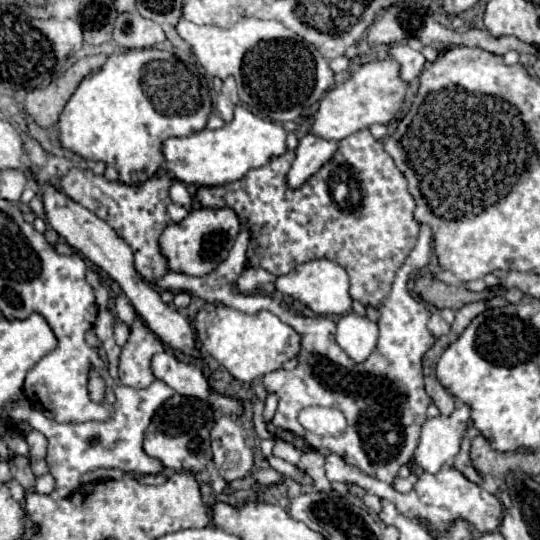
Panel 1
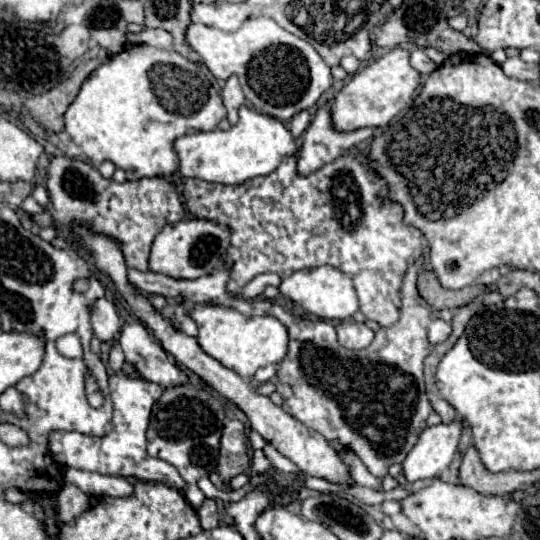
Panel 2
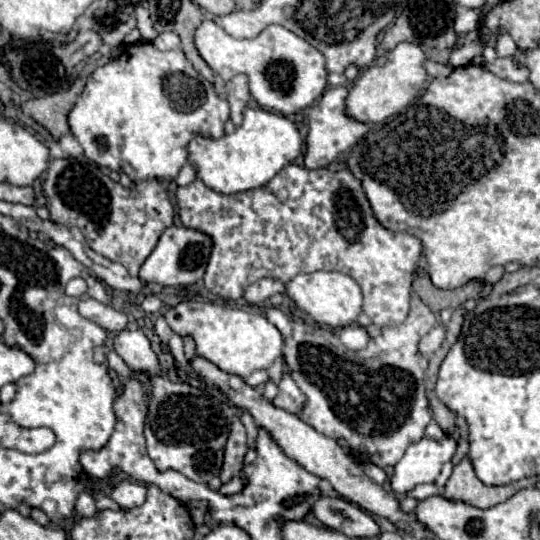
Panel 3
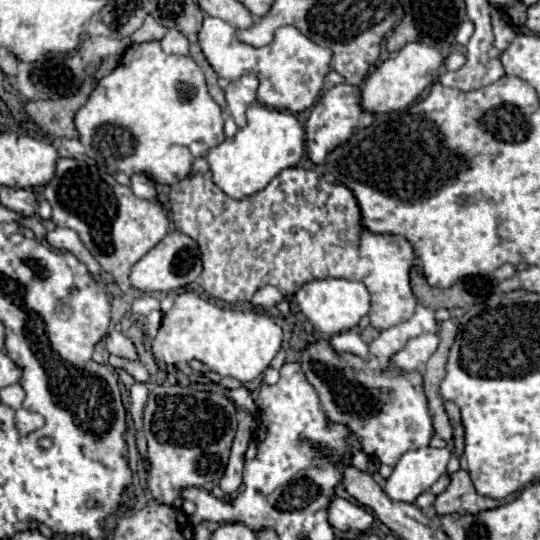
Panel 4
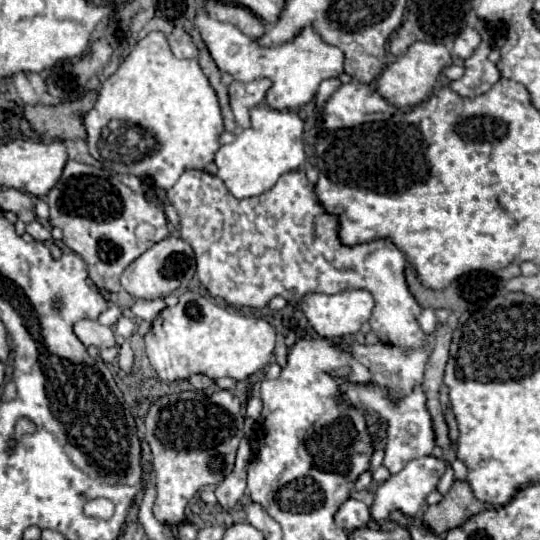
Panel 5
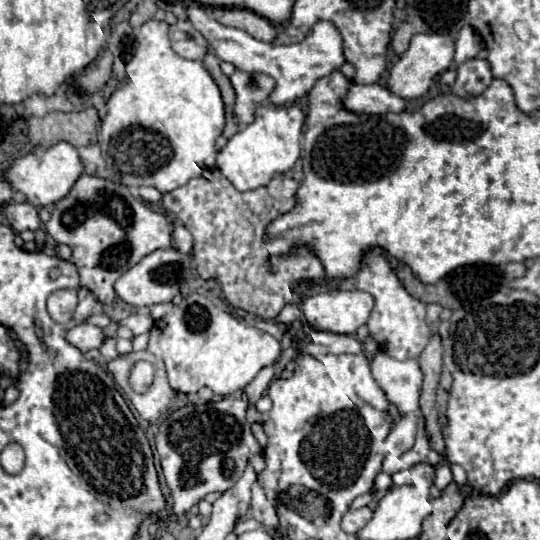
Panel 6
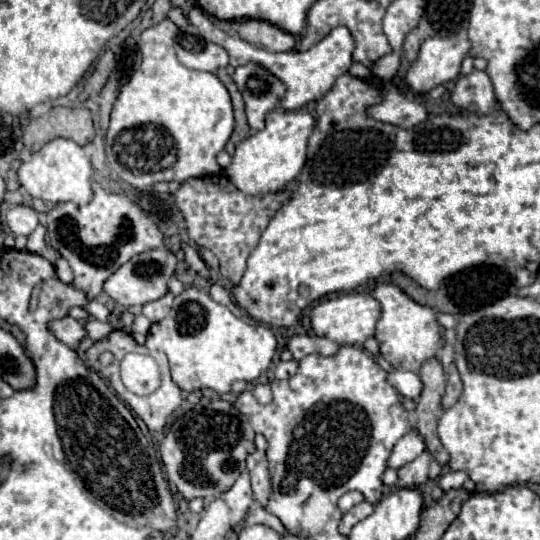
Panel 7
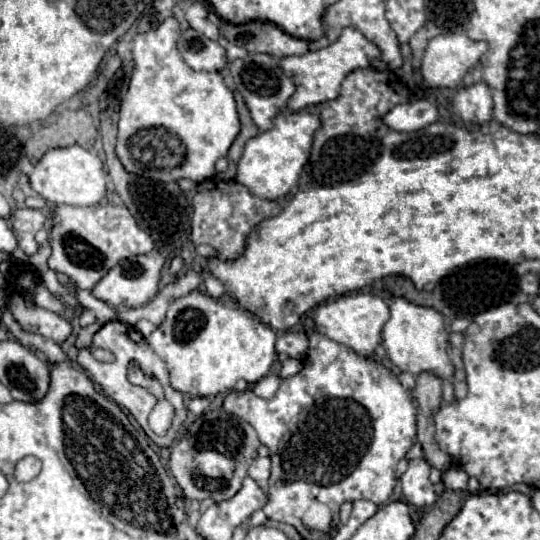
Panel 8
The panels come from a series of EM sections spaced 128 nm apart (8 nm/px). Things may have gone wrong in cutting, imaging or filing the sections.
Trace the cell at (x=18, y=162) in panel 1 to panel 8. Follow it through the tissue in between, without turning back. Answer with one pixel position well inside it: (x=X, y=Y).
(x=74, y=176)

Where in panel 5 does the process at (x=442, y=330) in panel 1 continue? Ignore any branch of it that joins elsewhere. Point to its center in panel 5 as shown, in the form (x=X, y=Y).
(x=397, y=369)

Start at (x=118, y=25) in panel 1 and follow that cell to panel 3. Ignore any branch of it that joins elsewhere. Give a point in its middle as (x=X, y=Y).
(x=167, y=41)

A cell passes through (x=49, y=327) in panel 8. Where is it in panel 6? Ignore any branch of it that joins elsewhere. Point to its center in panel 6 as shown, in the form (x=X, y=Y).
(x=86, y=336)

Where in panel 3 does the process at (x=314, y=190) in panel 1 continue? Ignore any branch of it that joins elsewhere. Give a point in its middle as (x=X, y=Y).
(x=318, y=220)

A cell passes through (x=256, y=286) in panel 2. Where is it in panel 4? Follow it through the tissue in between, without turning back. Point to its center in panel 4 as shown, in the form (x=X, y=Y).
(x=270, y=296)

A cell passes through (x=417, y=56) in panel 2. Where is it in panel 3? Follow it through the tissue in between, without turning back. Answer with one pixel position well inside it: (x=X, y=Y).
(x=437, y=71)

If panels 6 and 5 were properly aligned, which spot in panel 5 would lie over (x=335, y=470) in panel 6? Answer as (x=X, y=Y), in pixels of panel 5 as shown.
(x=332, y=465)

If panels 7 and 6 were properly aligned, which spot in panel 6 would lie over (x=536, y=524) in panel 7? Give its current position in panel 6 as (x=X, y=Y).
(x=533, y=519)

